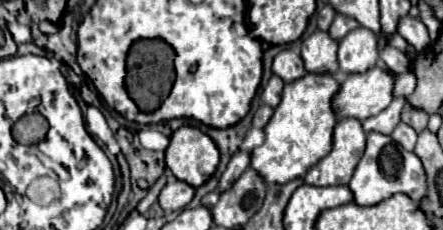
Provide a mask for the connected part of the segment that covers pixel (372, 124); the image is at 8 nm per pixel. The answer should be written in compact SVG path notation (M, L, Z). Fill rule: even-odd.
M393 100L383 112L377 116L371 116L369 120L363 122L365 132L379 132L379 134L391 134L393 128L401 122L401 110L403 110L405 100Z

